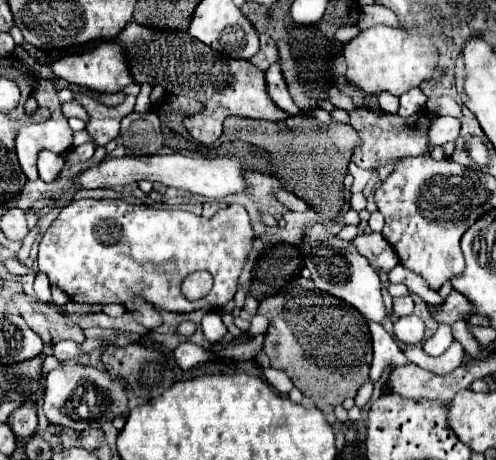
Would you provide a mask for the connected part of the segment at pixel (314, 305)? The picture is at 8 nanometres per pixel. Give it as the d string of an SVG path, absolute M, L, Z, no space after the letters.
M303 277L291 279L277 295L263 299L259 303L257 313L269 319L263 351L271 359L271 367L285 371L291 377L293 385L301 393L305 393L305 397L309 397L317 409L323 411L327 421L335 423L337 421L333 413L335 405L341 405L343 399L347 397L355 397L357 389L369 381L373 349L371 349L371 335L365 317L345 301L339 301L337 297L319 291L311 279L303 279Z

